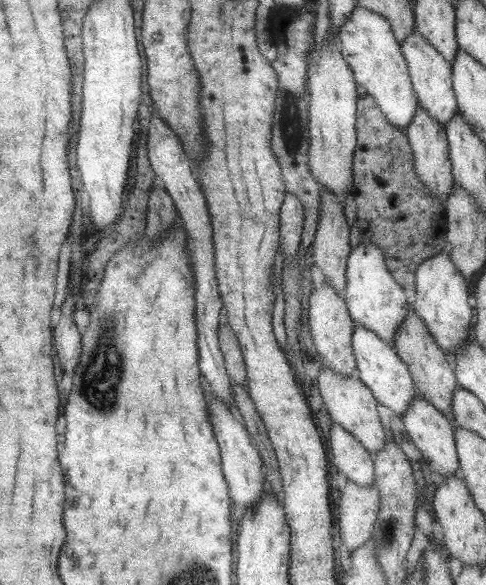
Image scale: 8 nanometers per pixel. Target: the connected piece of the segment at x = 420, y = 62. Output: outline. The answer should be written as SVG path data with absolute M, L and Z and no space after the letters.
M417 31L409 33L409 37L405 37L401 47L407 60L413 89L418 97L419 105L435 121L439 121L443 126L447 125L453 119L453 115L458 112L457 98L452 85L452 64Z

